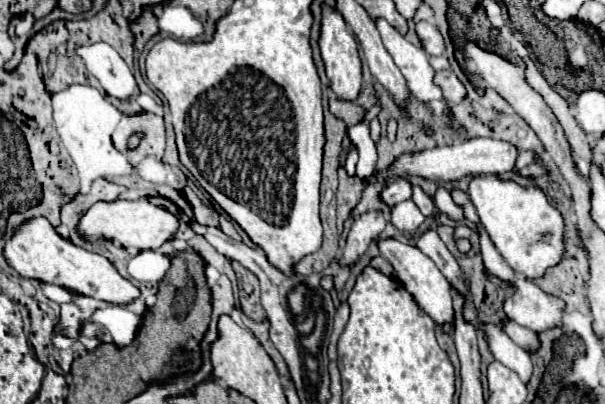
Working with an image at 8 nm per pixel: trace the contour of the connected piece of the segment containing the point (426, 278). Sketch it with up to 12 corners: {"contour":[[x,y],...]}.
{"contour":[[376,239],[434,323],[452,323],[450,281],[416,249]]}

